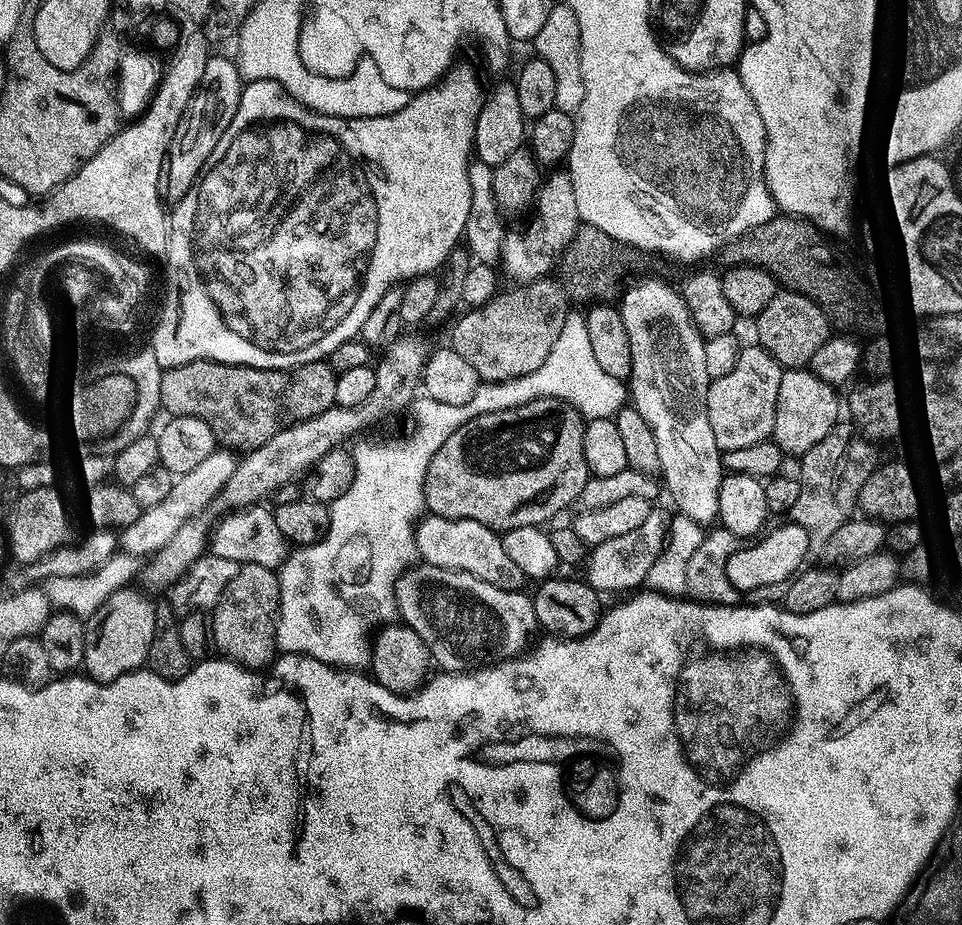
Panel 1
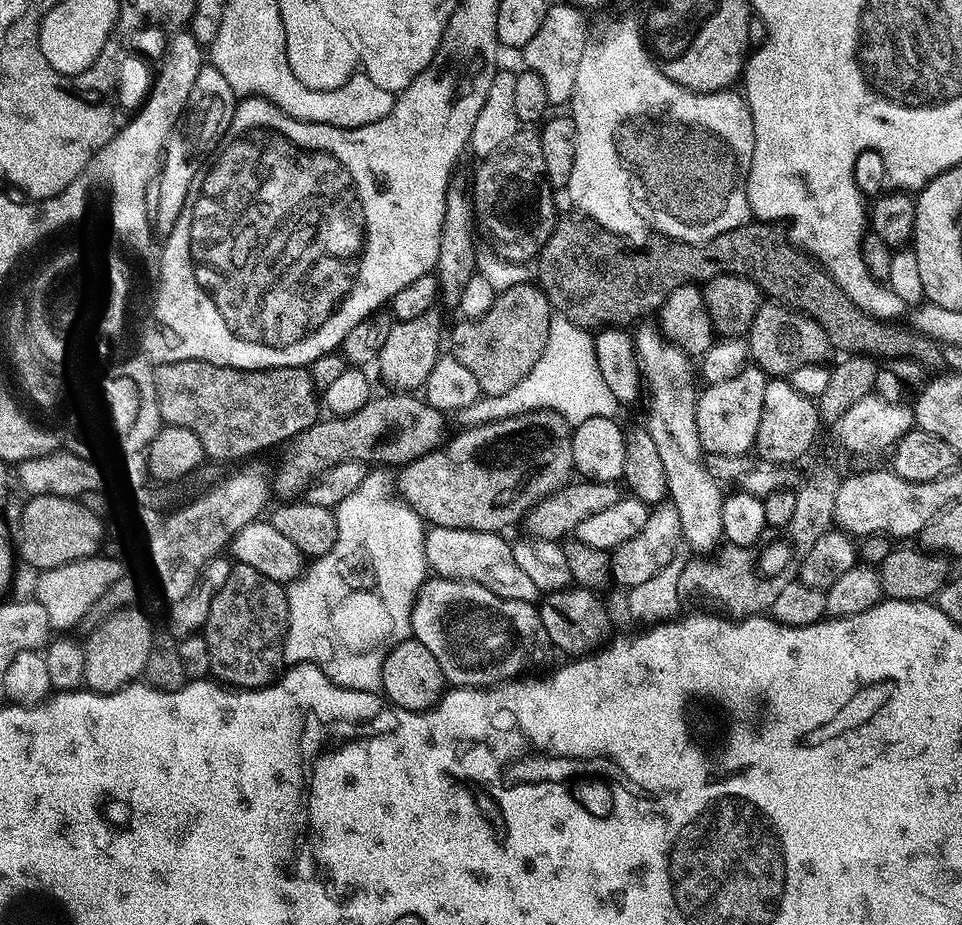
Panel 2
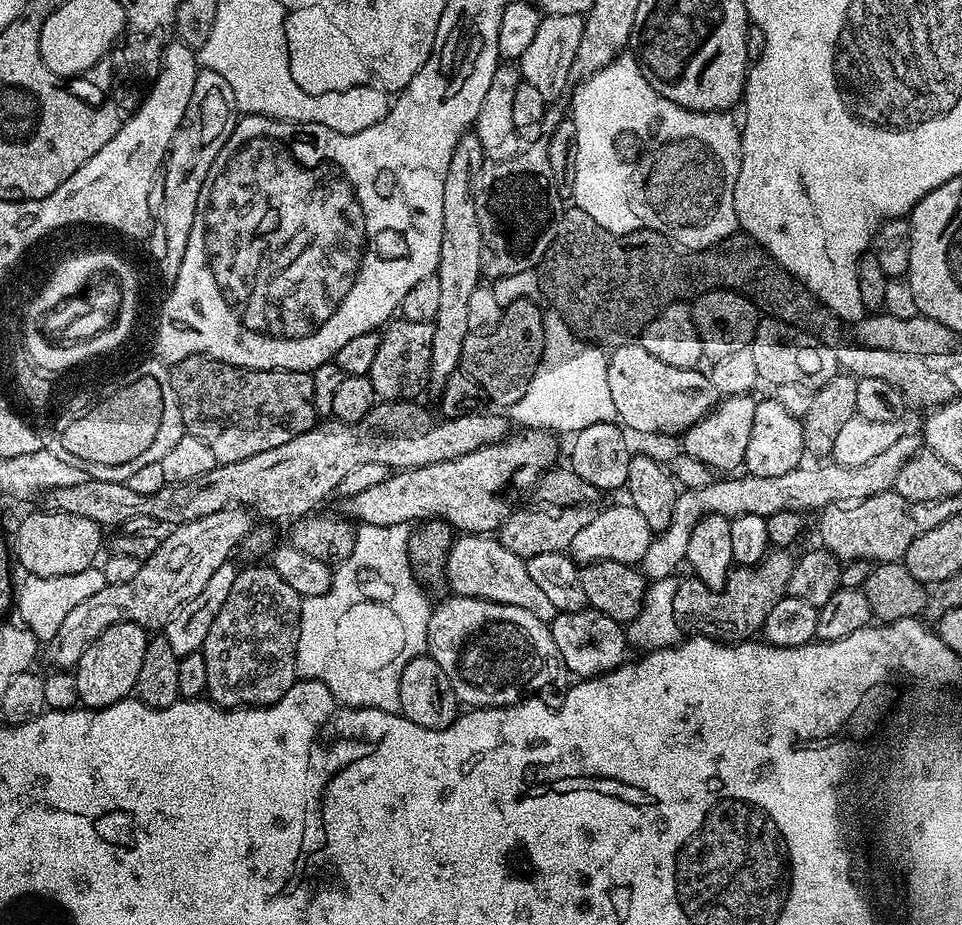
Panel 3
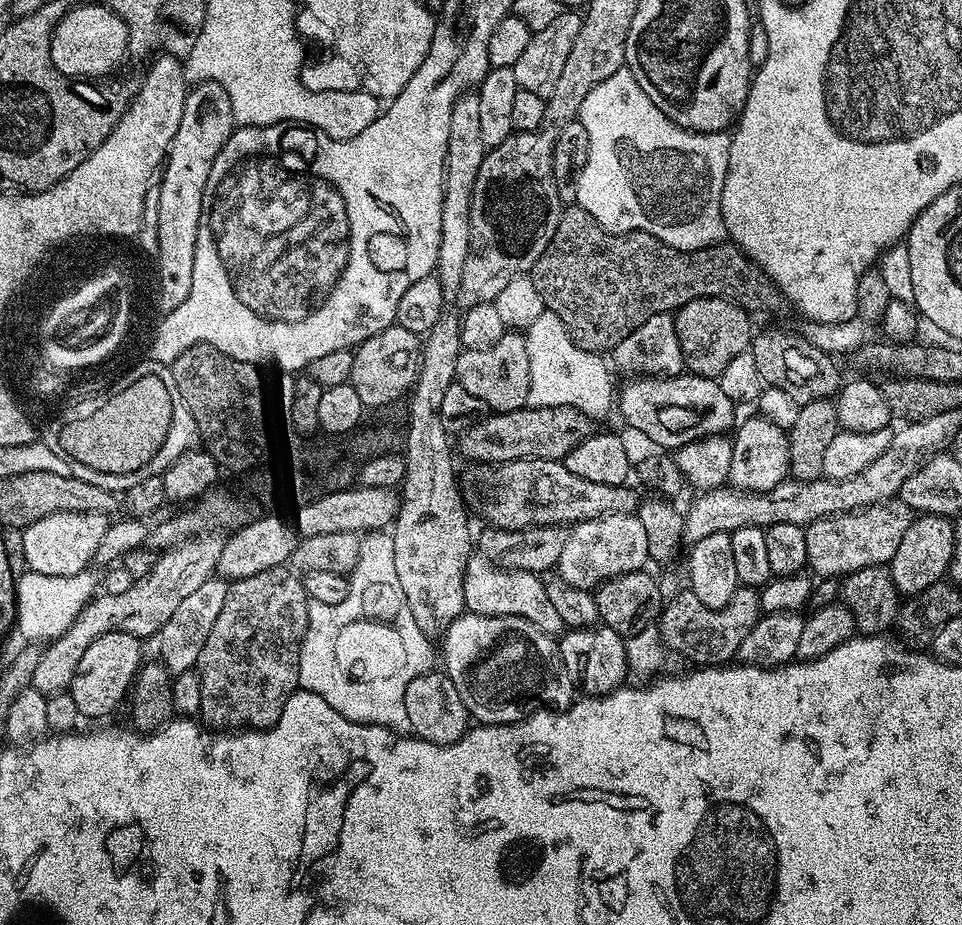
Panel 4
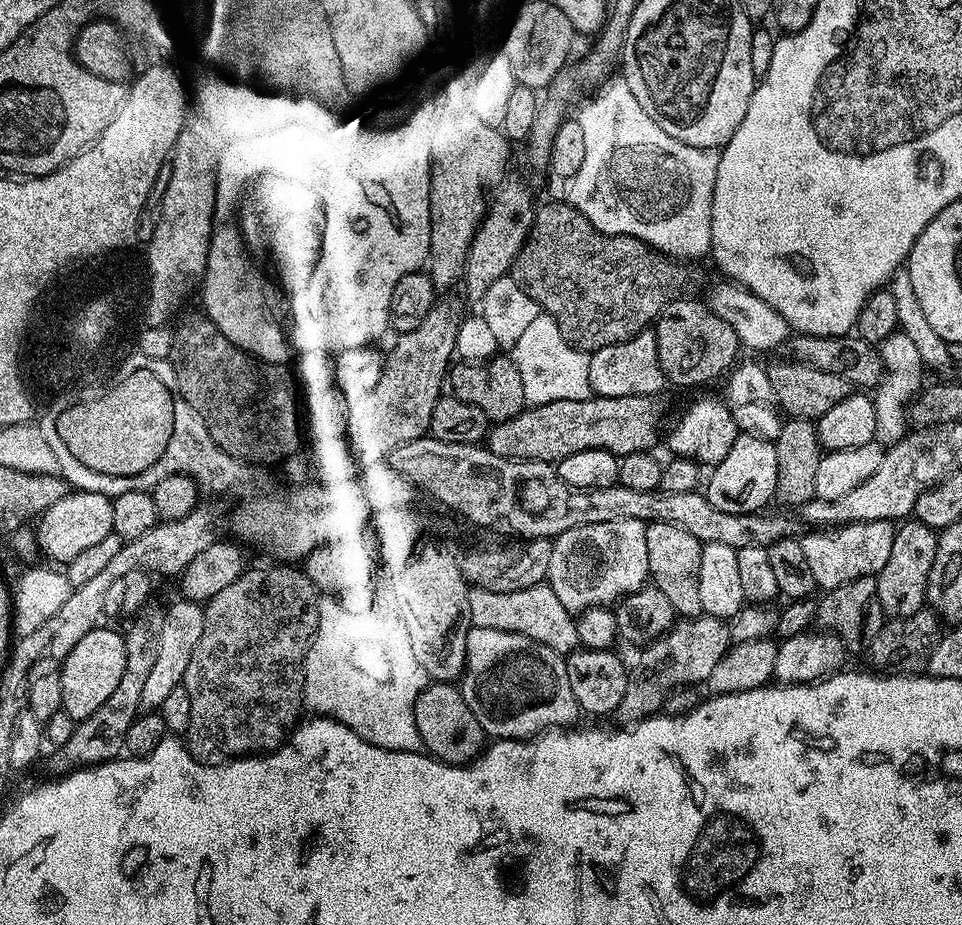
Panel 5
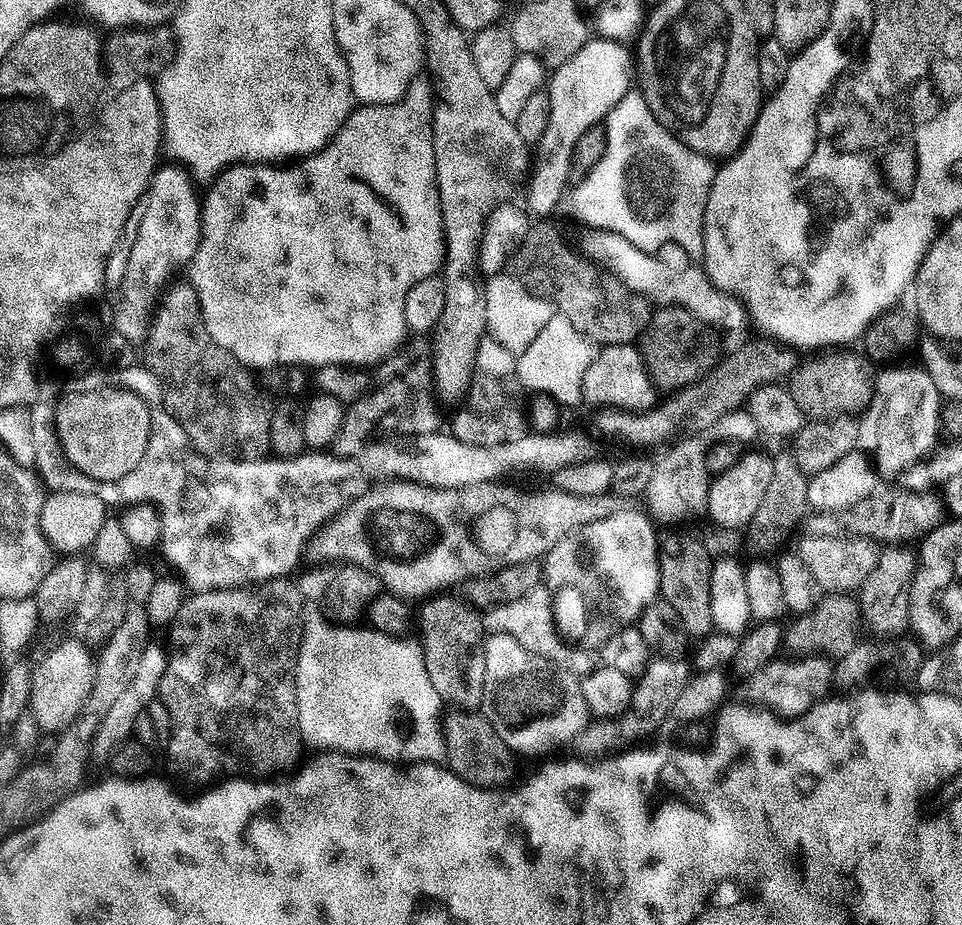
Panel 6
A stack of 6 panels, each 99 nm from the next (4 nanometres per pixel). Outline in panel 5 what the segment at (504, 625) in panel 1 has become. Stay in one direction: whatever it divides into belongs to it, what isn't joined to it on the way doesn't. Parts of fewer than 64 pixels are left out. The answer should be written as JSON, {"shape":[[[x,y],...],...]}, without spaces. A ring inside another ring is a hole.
{"shape":[[[474,627],[468,629],[466,650],[468,660],[464,664],[464,674],[458,681],[458,687],[462,698],[466,698],[466,706],[470,706],[474,718],[478,718],[485,737],[496,740],[526,740],[540,735],[541,732],[564,730],[577,723],[576,716],[581,715],[581,710],[574,698],[574,690],[570,690],[568,665],[561,653],[522,634]]]}

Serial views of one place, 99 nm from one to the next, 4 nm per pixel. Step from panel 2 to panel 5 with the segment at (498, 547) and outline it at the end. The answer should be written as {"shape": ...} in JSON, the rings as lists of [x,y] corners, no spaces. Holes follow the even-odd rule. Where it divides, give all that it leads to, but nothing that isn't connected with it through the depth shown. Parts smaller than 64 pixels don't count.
{"shape":[[[547,582],[513,592],[472,588],[470,618],[471,627],[522,634],[526,638],[534,638],[534,642],[542,642],[542,646],[561,654],[571,654],[581,647],[576,625],[577,617],[565,604],[558,602],[558,594],[554,594],[552,585]]]}

